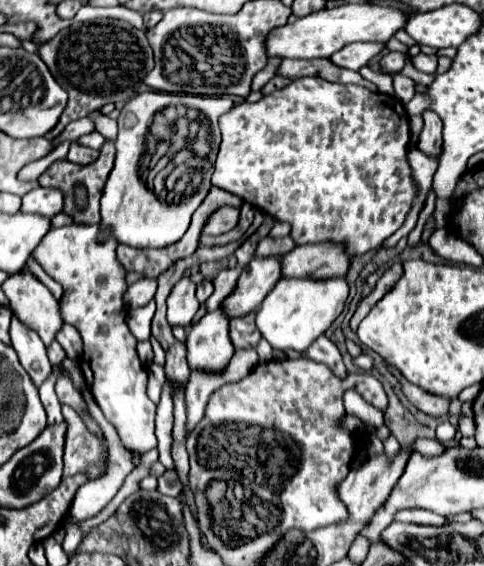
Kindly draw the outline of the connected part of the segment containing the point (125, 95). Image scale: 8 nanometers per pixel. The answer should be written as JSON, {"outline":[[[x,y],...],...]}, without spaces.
{"outline":[[[97,18],[93,22],[73,22],[69,28],[63,28],[55,40],[39,46],[39,56],[51,70],[57,84],[67,90],[67,106],[51,132],[45,134],[47,140],[53,140],[63,132],[71,120],[87,116],[91,110],[99,110],[109,102],[127,102],[131,100],[143,84],[143,78],[153,68],[153,52],[143,30],[131,26],[125,20]]]}

